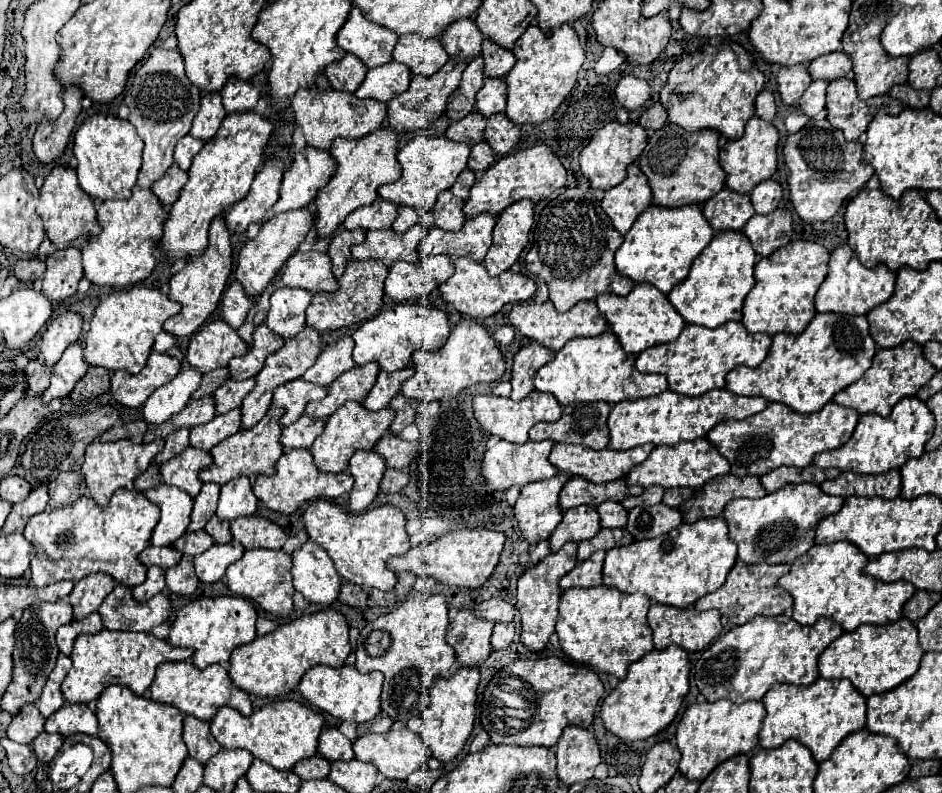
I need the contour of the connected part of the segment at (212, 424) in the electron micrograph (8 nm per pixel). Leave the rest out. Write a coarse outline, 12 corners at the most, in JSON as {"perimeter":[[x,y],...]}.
{"perimeter":[[240,410],[190,430],[190,446],[210,450],[240,430]]}

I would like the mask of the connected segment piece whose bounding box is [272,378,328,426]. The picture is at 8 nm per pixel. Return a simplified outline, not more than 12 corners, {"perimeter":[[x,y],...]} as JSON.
{"perimeter":[[290,380],[276,388],[272,404],[290,426],[306,402],[322,400],[328,388]]}

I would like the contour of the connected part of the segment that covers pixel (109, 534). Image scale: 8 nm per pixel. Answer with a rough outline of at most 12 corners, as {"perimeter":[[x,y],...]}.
{"perimeter":[[124,490],[34,514],[32,584],[146,580],[158,506]]}

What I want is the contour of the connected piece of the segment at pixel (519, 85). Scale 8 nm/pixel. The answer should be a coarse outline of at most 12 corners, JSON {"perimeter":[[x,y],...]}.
{"perimeter":[[570,24],[528,26],[506,74],[506,116],[552,118],[586,60]]}

